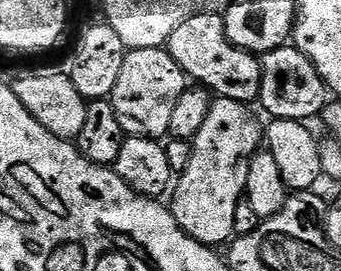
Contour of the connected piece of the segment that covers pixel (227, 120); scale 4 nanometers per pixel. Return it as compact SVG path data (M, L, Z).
M214 97L211 108L207 112L207 120L203 120L203 128L191 140L193 155L187 168L180 171L171 190L171 209L179 228L187 232L204 246L220 247L220 242L228 243L234 237L235 208L239 208L239 200L246 197L248 191L249 159L258 153L263 146L263 122L252 114L250 107L243 102Z

